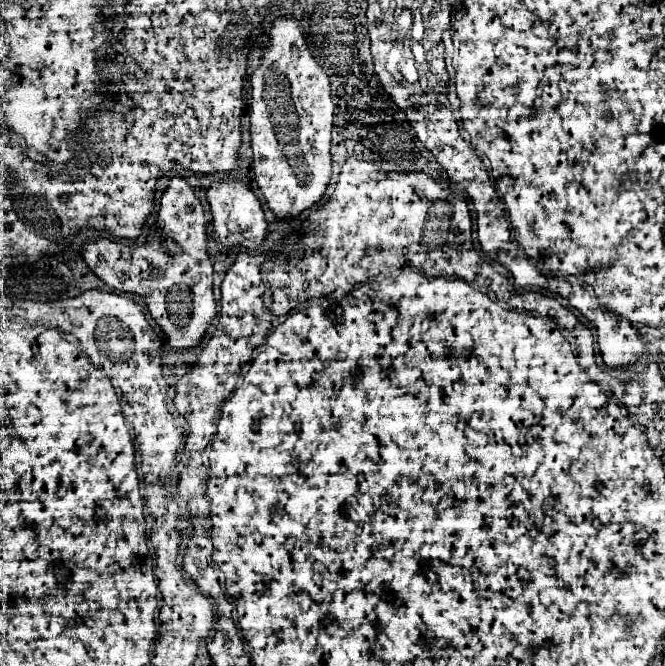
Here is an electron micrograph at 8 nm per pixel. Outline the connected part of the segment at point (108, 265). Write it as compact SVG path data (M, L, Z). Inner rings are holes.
M174 177L170 179L168 189L160 197L160 211L156 219L156 237L144 239L138 247L128 247L124 243L112 243L110 239L98 239L84 245L84 261L88 267L112 289L142 295L152 319L160 325L164 339L174 351L196 347L206 329L212 325L216 315L216 301L213 294L213 265L206 253L206 221L202 213L202 205L196 199L194 191L188 187L186 179Z

